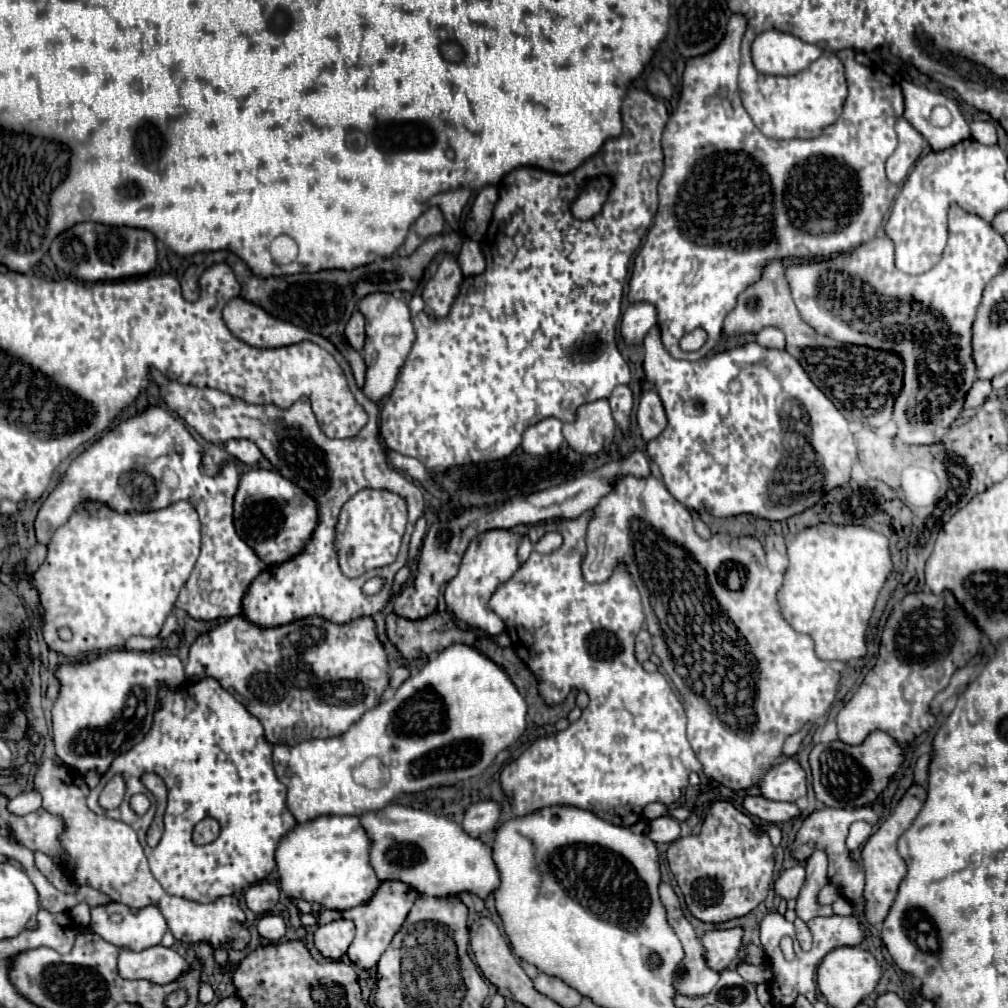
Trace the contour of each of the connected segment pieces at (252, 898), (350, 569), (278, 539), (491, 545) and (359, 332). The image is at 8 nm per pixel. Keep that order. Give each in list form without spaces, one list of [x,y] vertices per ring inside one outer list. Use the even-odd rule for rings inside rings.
[[[256,883],[246,892],[246,906],[256,914],[264,914],[278,904],[279,897],[280,890],[275,883]]]
[[[360,490],[352,496],[336,524],[336,550],[340,556],[340,568],[346,576],[356,578],[372,568],[382,568],[396,560],[400,540],[406,528],[406,502],[404,498],[386,490]]]
[[[252,468],[240,478],[234,496],[234,524],[240,538],[270,566],[282,564],[304,550],[320,520],[316,500],[278,472]]]
[[[486,530],[484,534],[478,534],[460,564],[460,572],[456,574],[456,578],[452,578],[446,584],[444,590],[444,598],[448,608],[466,624],[476,626],[492,636],[498,636],[506,630],[504,620],[494,614],[492,610],[488,610],[488,598],[492,598],[492,594],[498,590],[498,586],[502,586],[504,582],[508,582],[512,578],[512,574],[516,574],[516,570],[520,568],[520,562],[516,558],[516,550],[522,542],[522,536],[512,532],[512,530]]]
[[[354,312],[350,322],[346,324],[346,340],[354,350],[362,350],[364,348],[364,316],[360,312]]]

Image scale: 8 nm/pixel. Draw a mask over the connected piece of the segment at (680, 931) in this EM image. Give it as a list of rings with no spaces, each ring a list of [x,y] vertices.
[[[664,882],[660,884],[660,898],[662,898],[662,902],[664,902],[666,910],[668,910],[668,922],[670,922],[670,926],[674,928],[676,936],[680,938],[680,942],[682,942],[682,946],[684,946],[684,954],[686,954],[684,960],[680,962],[678,970],[676,970],[676,988],[678,988],[678,994],[686,994],[686,996],[704,996],[704,994],[708,994],[708,992],[716,986],[720,974],[708,966],[702,940],[696,936],[692,924],[690,924],[688,918],[684,916],[682,906],[680,906],[680,900],[678,900],[678,896],[676,896],[676,892],[672,890],[670,884],[664,884]]]

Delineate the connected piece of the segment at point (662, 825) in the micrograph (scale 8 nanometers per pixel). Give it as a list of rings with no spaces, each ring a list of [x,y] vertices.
[[[656,818],[644,828],[644,836],[656,844],[670,844],[680,838],[680,824],[676,818]]]

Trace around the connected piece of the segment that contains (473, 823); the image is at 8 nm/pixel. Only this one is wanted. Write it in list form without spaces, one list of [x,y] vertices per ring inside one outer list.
[[[482,800],[482,802],[474,802],[464,816],[464,830],[470,836],[482,836],[490,830],[496,828],[496,822],[502,814],[502,806],[496,800]]]

